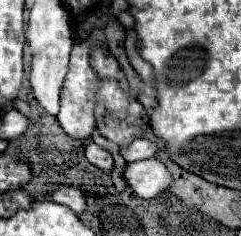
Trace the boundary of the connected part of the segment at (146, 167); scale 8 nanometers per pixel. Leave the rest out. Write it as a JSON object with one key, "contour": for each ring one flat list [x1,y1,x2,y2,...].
{"contour":[[158,159,128,163,124,171,124,179,134,189,134,193,142,199,158,197,160,193,168,191,168,187,174,181,168,167]]}

